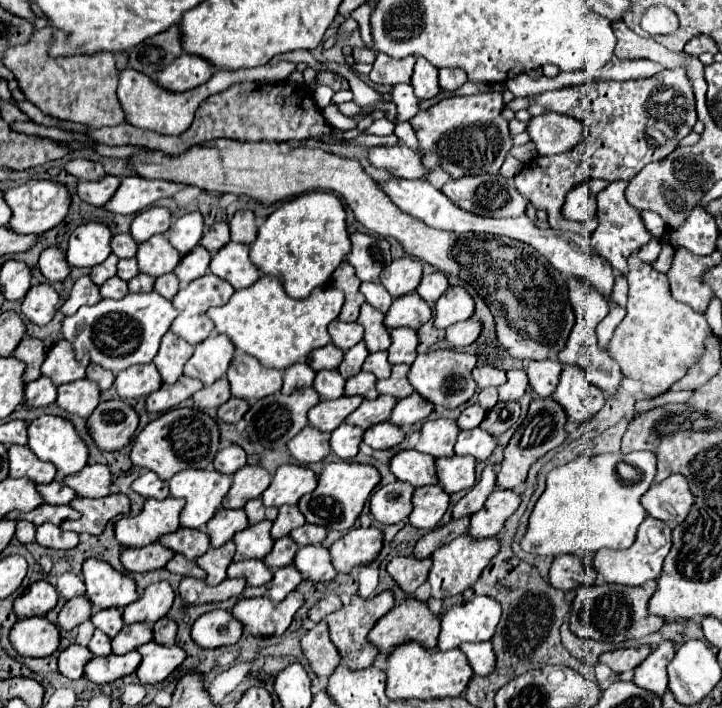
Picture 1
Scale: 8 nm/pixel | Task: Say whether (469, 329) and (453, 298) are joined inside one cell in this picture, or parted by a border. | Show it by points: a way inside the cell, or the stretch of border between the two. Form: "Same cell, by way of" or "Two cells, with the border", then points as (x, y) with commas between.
Two cells, with the border (444, 331), (446, 328), (448, 328), (448, 326), (451, 326), (452, 324), (457, 324), (458, 322), (473, 317)

